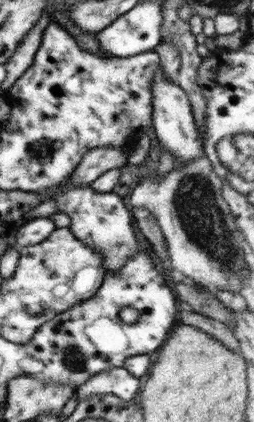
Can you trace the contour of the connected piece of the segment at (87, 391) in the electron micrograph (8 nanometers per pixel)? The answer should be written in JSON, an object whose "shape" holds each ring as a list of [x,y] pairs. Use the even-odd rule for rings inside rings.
{"shape":[[[123,367],[112,368],[90,377],[75,390],[74,396],[78,400],[106,393],[133,402],[138,393],[138,377],[130,375]]]}

